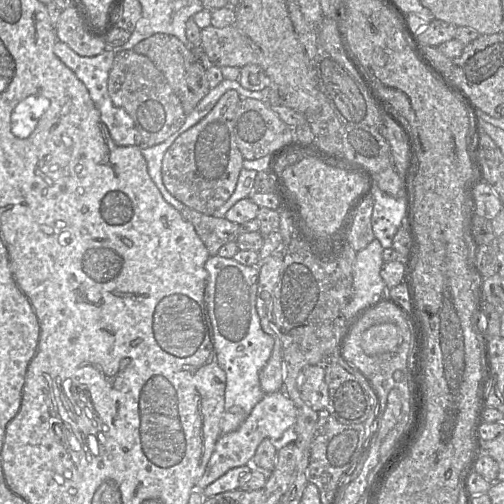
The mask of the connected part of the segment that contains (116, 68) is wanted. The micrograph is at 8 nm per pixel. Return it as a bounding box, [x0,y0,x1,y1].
[108,50,187,147]

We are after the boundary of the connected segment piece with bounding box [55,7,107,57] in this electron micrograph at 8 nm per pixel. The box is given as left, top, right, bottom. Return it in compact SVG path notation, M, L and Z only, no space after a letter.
M72 7L61 12L55 31L57 41L65 43L80 56L93 57L107 48L107 41L93 36L86 28L79 12Z

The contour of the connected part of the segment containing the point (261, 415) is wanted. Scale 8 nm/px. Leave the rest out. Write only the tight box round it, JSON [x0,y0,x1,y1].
[194,391,297,492]

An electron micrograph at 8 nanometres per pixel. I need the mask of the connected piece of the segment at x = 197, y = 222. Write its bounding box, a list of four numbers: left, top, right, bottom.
[180,206,240,256]

